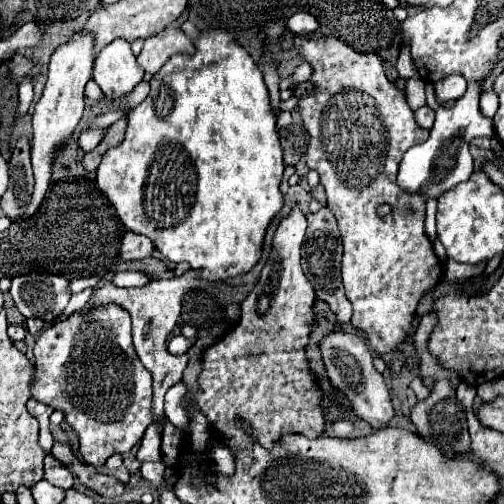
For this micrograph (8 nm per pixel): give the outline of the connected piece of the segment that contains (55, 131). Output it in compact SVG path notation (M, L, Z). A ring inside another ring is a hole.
M71 34L71 40L61 44L51 60L49 60L49 72L47 72L47 84L43 90L41 100L35 104L33 112L33 140L31 140L31 162L33 162L33 172L35 172L35 190L31 196L31 202L21 214L21 220L33 216L37 208L41 206L41 200L45 198L45 192L51 182L51 172L53 172L53 160L59 148L67 146L69 138L73 136L81 116L83 116L83 90L85 84L91 80L93 72L93 38L87 34Z

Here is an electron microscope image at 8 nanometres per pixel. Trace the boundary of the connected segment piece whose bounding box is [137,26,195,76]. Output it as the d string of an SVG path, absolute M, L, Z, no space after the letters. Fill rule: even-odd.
M169 26L161 34L145 40L143 52L137 56L137 62L149 76L153 76L163 68L163 64L173 54L193 54L193 52L195 52L193 40L187 38L181 28Z

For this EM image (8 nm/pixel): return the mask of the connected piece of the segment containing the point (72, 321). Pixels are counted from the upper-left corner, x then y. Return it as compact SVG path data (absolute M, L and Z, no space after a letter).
M95 304L73 312L69 318L59 320L45 328L33 348L37 380L33 384L33 398L65 412L65 420L79 436L79 452L83 462L101 470L105 460L113 454L131 452L131 448L143 438L147 426L153 420L151 414L151 374L141 364L133 340L131 318L119 304Z

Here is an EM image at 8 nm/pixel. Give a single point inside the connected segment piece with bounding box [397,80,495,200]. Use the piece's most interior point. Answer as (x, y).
(443, 160)

